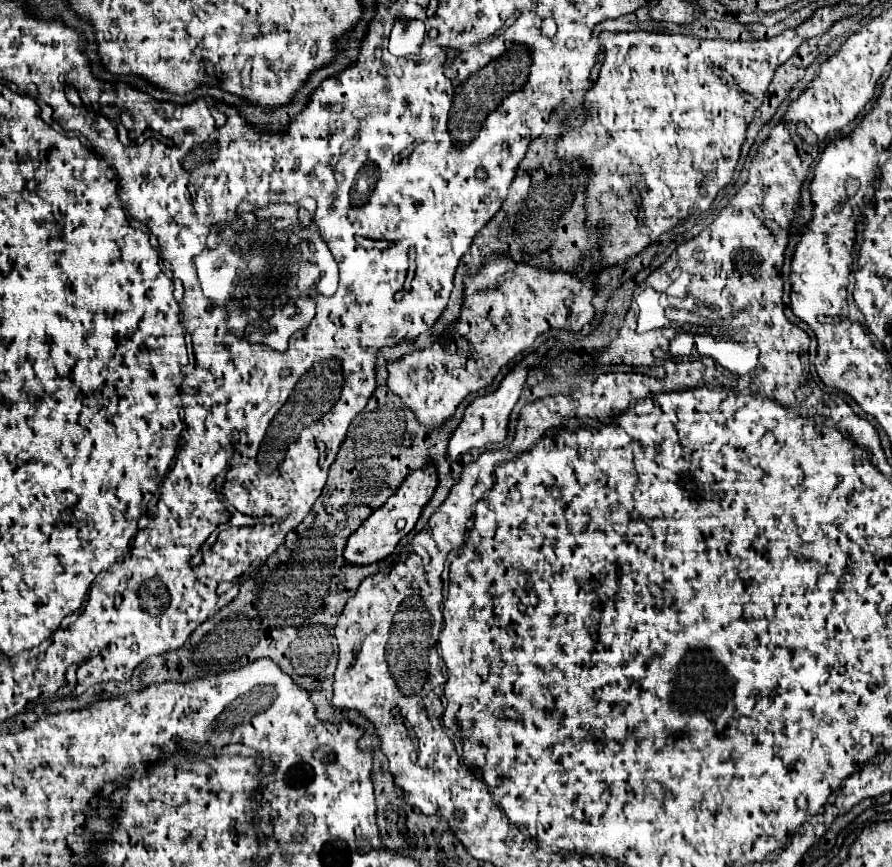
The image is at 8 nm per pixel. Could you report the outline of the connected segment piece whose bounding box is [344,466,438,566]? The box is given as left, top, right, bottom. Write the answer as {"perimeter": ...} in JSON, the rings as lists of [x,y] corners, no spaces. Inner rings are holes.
{"perimeter":[[[430,466],[430,470],[414,470],[414,474],[410,474],[410,478],[406,478],[406,482],[402,482],[400,490],[388,498],[388,502],[376,510],[348,540],[346,550],[344,550],[344,558],[350,564],[356,566],[364,566],[364,564],[374,564],[384,560],[386,556],[390,556],[396,548],[396,544],[416,526],[422,508],[426,506],[426,502],[430,502],[430,494],[434,494],[438,486],[438,474],[434,474],[434,466]]]}

